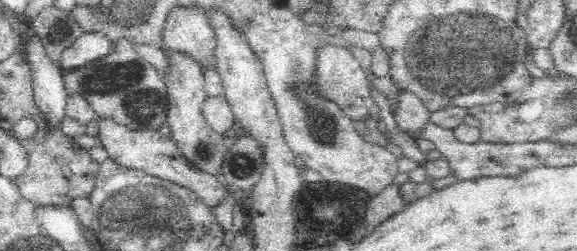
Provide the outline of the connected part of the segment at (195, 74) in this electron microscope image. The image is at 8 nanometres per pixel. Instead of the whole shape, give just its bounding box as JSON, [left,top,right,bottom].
[160,45,228,176]

